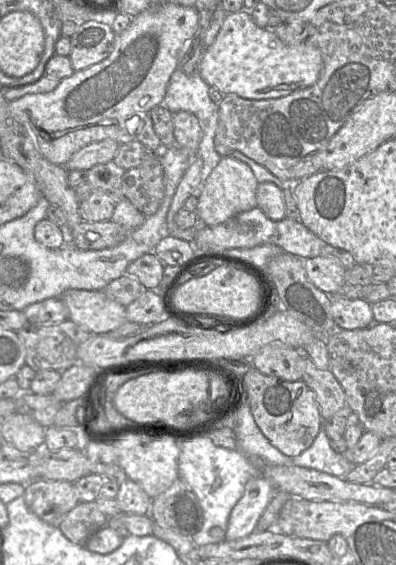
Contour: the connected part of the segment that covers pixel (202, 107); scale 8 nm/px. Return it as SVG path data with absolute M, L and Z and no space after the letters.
M178 67L169 80L166 95L161 105L165 106L171 113L190 112L202 123L215 112L218 113L218 104L210 99L208 88L209 85L198 72L187 75Z

